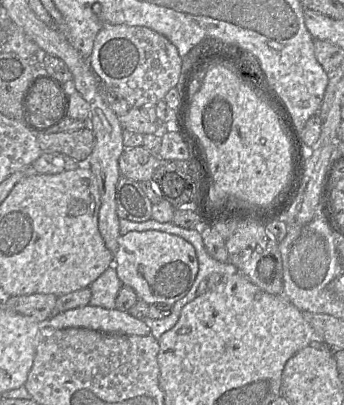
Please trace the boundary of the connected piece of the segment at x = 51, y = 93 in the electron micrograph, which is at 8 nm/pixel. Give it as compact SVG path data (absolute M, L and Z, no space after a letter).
M38 74L26 96L26 123L47 130L58 124L66 115L65 98L61 88L53 80Z

